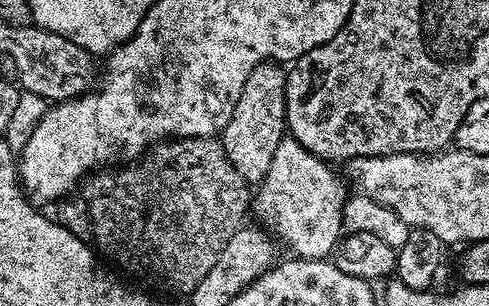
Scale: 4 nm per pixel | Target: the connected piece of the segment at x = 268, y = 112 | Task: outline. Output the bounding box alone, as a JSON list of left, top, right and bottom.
[220,61,287,183]

